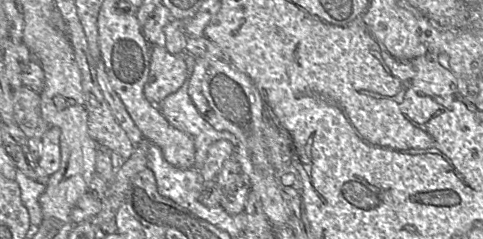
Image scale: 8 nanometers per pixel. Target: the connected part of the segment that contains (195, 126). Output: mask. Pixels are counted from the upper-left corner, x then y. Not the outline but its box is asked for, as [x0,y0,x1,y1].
[160,81,234,170]

